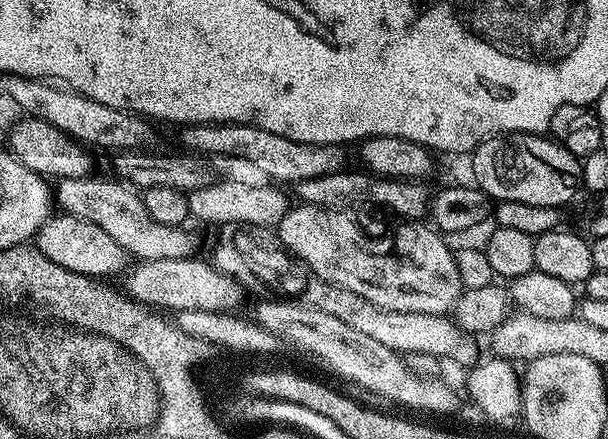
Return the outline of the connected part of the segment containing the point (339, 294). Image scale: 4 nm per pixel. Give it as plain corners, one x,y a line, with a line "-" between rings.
316,276
309,278
307,288
300,295
299,302
304,306
332,314
397,353
421,352
440,358
451,358
455,355
453,334
450,334
449,330
454,331
457,325
448,315
416,314
409,311
386,312
383,308
375,306
373,302
369,302
367,298
362,298
351,290
345,290

